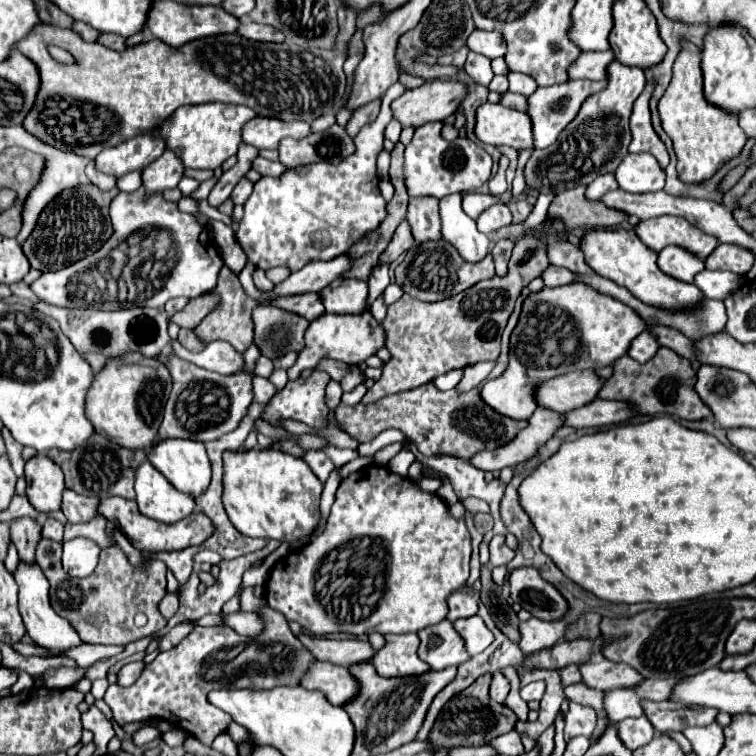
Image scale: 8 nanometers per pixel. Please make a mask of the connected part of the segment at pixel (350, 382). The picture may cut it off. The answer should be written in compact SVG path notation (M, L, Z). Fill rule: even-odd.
M350 365L352 367L352 371L350 374L346 375L342 381L340 381L340 385L342 385L342 391L352 391L360 381L365 381L366 376L364 372L362 372L358 365Z

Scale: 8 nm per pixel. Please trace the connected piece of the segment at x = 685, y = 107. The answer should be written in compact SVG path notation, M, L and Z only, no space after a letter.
M688 39L680 41L680 53L672 67L672 81L658 103L658 111L660 111L662 127L674 143L674 151L678 157L676 169L678 169L678 177L684 183L700 183L712 177L712 173L720 165L740 155L746 143L746 135L738 125L738 115L708 103L708 99L704 97L700 49Z

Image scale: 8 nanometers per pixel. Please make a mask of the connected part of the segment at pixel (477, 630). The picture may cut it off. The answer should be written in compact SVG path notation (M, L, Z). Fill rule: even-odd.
M474 615L474 617L466 617L466 619L456 619L454 621L454 629L460 633L460 637L464 639L466 643L466 649L468 649L468 655L478 655L480 651L484 651L494 635L492 631L484 625L482 617L480 615Z

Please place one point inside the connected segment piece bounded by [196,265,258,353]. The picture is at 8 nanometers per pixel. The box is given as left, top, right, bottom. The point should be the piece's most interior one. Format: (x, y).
(231, 320)

